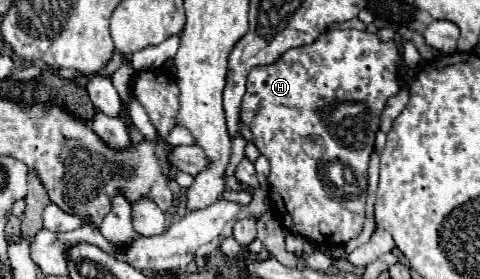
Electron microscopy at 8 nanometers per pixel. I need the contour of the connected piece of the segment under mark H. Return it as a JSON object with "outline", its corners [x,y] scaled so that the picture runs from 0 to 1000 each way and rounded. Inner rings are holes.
{"outline":[[[692,108],[667,122],[654,158],[600,179],[575,229],[529,244],[517,265],[500,423],[525,466],[542,552],[563,581],[563,746],[600,832],[629,839],[667,882],[717,882],[725,860],[750,846],[763,781],[767,566],[779,538],[779,487],[792,452],[788,430],[800,373],[833,323],[825,287],[831,219],[829,172],[817,143],[792,151],[783,122],[746,108]],[[671,409],[683,409],[696,430],[679,444]],[[642,487],[675,502],[675,545],[667,566],[650,566],[633,545],[629,502]]]}

